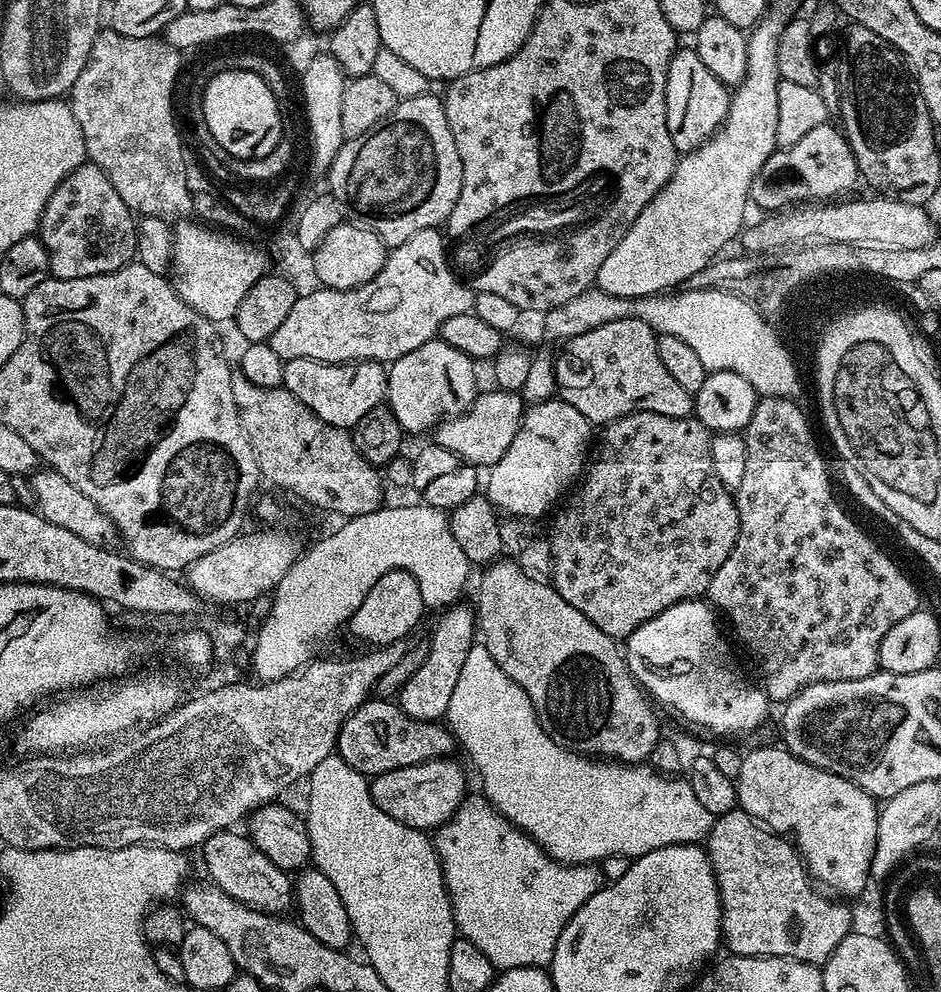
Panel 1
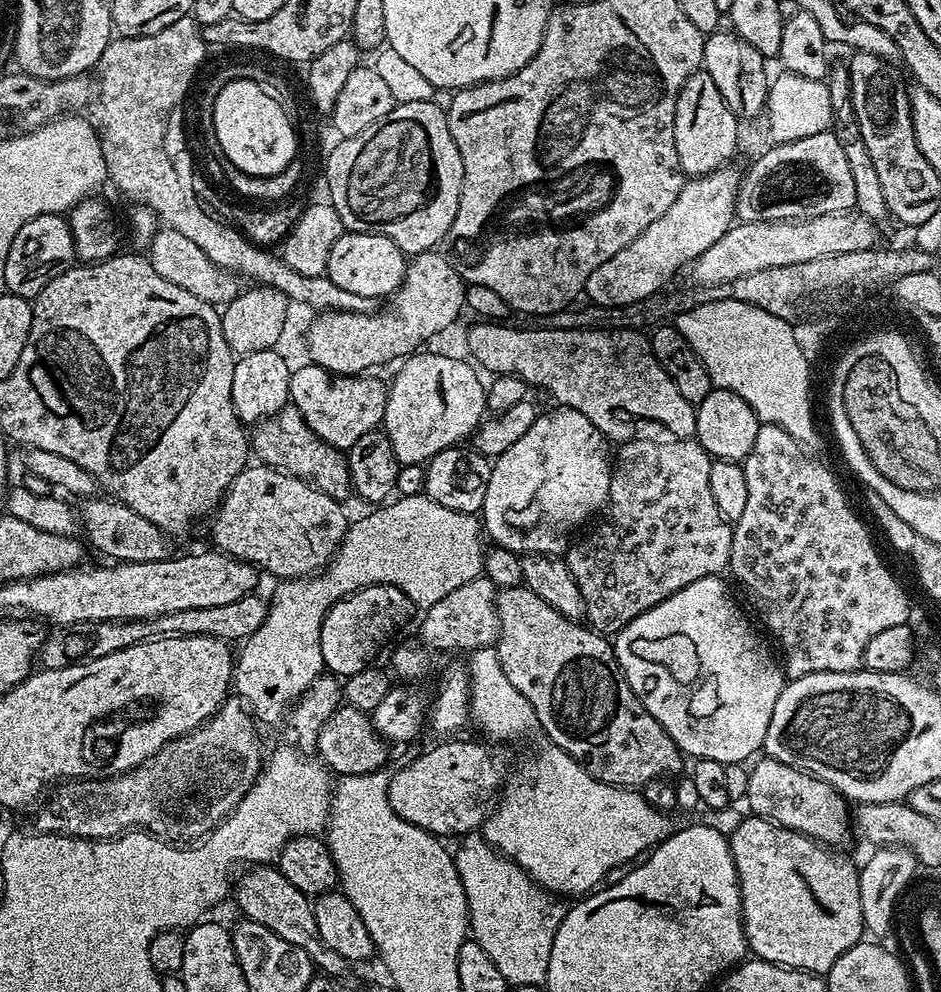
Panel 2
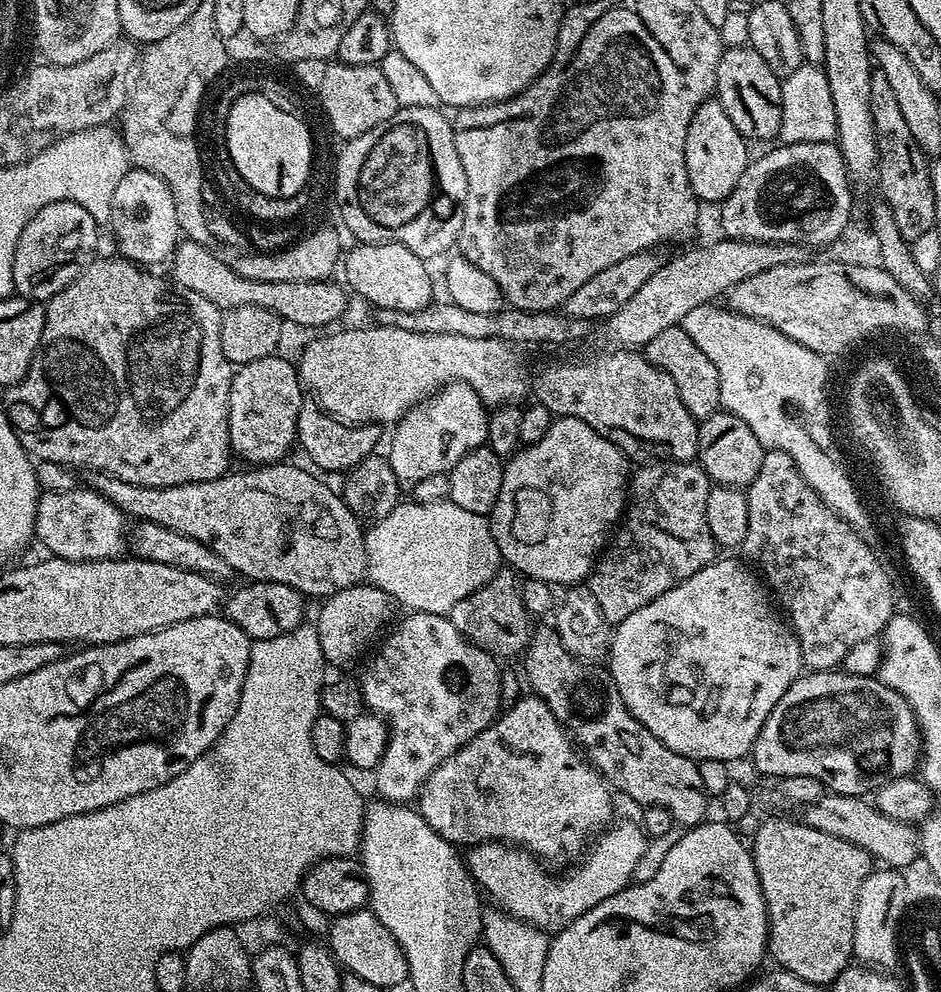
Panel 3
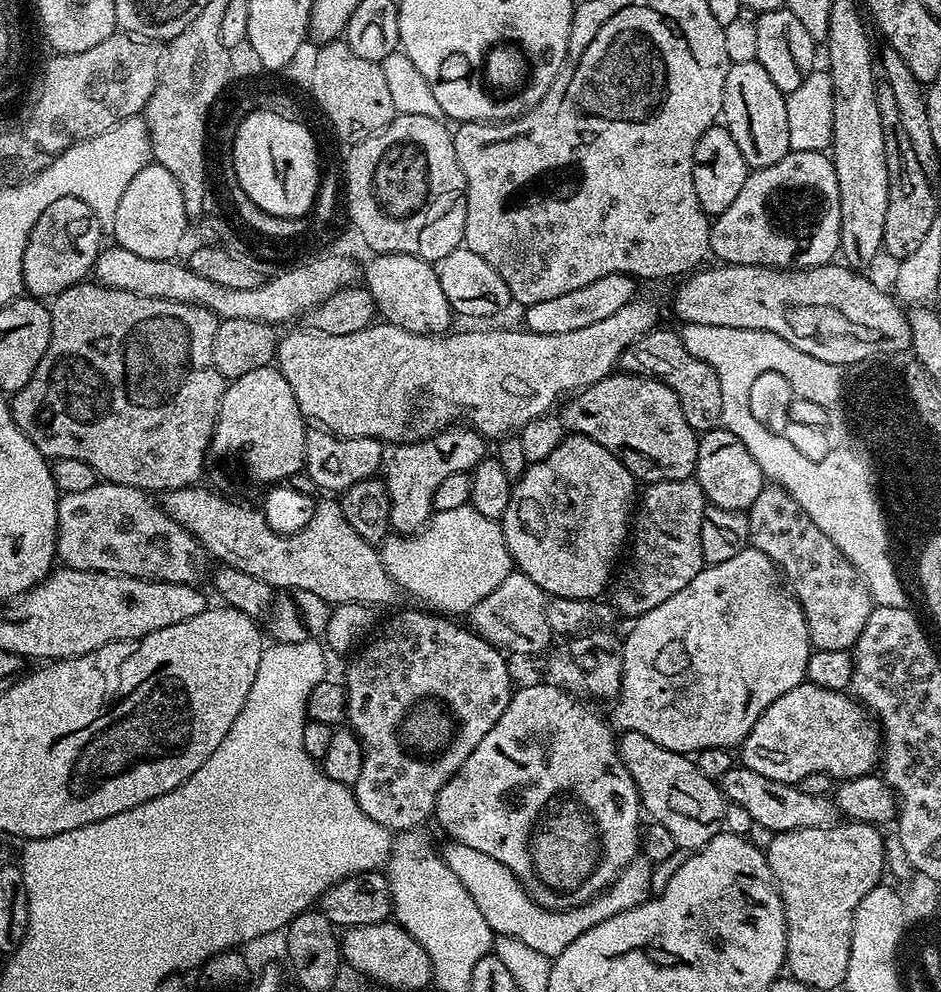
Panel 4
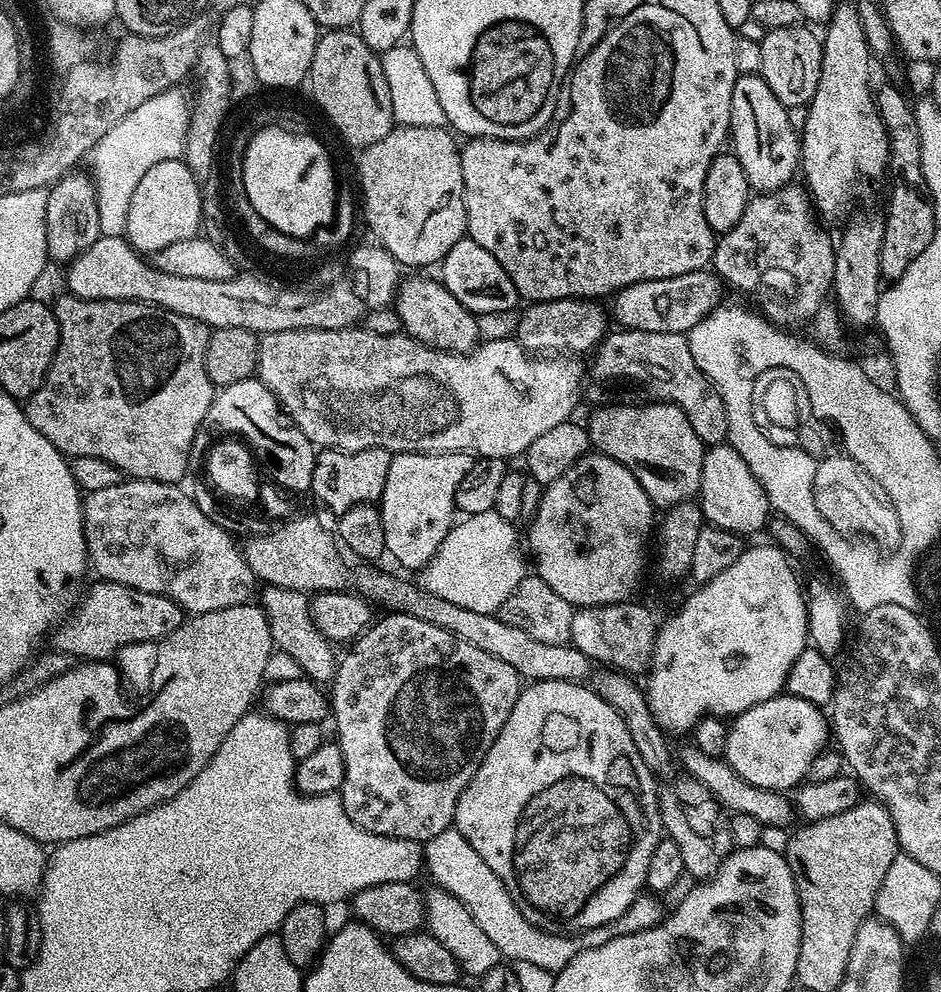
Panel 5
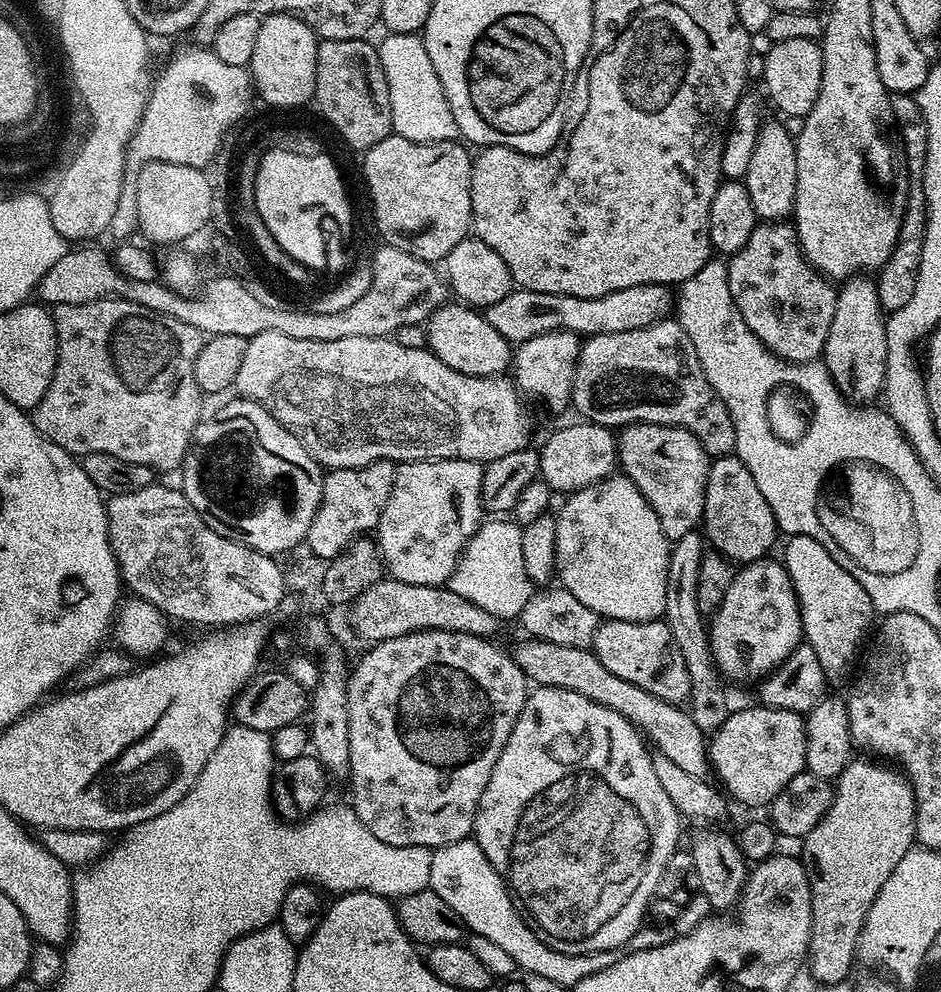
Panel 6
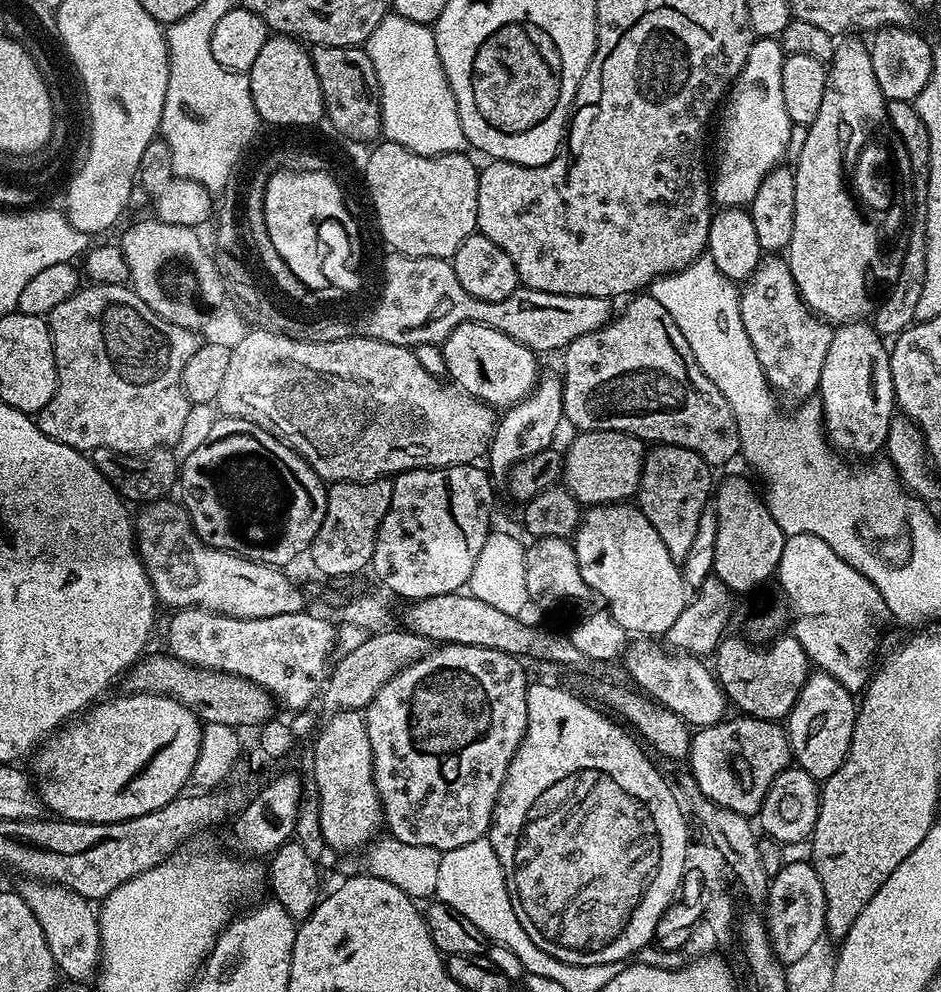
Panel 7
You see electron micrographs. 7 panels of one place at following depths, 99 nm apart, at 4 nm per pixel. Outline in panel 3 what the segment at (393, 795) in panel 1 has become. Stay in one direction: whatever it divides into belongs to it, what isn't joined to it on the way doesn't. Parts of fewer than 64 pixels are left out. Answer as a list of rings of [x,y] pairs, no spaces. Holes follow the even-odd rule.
[[[535,694],[527,695],[521,695],[515,703],[505,707],[482,734],[450,754],[450,758],[426,778],[420,787],[418,811],[428,825],[453,846],[498,840],[522,847],[544,862],[579,857],[590,841],[613,823],[614,792],[578,751],[573,737],[554,718],[547,702]]]

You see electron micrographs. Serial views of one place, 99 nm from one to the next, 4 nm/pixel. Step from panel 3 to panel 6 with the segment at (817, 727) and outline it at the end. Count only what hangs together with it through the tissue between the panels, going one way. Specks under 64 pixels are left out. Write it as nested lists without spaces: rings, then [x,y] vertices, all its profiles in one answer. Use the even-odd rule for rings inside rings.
[[[755,707],[744,708],[741,712],[729,711],[726,722],[722,722],[720,729],[711,733],[707,741],[708,762],[714,776],[716,772],[721,780],[723,791],[733,801],[736,799],[752,808],[759,804],[771,805],[782,786],[805,771],[806,762],[805,717],[790,710]]]

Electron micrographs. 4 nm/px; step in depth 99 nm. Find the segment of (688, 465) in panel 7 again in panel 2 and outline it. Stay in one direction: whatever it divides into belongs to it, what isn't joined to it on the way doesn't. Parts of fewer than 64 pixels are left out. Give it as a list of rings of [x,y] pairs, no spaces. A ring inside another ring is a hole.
[[[506,322],[476,323],[480,324],[468,332],[467,355],[485,373],[517,376],[530,386],[537,384],[556,399],[553,401],[557,405],[586,414],[609,441],[670,442],[695,437],[696,405],[682,398],[682,390],[674,386],[670,374],[654,358],[649,337],[643,331],[551,326],[514,328]]]

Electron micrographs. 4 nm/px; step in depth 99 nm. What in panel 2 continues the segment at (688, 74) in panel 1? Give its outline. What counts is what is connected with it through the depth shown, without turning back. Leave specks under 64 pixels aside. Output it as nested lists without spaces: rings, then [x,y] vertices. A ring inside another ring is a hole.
[[[703,70],[695,72],[680,86],[676,113],[674,114],[674,146],[678,150],[678,162],[685,177],[705,176],[725,167],[736,152],[736,139],[740,136],[738,117],[726,106],[714,78]]]

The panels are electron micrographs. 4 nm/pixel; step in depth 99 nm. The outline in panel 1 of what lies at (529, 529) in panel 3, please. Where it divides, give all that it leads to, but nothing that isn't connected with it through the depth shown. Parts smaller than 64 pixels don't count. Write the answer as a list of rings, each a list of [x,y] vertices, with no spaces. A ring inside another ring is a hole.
[[[553,398],[541,404],[531,405],[525,411],[518,434],[514,434],[514,442],[510,442],[510,450],[506,450],[506,454],[502,454],[500,461],[492,465],[487,473],[486,495],[492,503],[492,507],[496,509],[497,513],[511,514],[522,520],[536,522],[541,519],[539,516],[546,515],[545,517],[547,517],[561,503],[565,493],[581,479],[586,468],[586,461],[590,456],[592,432],[594,436],[593,425],[589,424],[588,419],[582,414],[578,414],[578,410],[574,410],[574,406],[568,403],[567,399]]]

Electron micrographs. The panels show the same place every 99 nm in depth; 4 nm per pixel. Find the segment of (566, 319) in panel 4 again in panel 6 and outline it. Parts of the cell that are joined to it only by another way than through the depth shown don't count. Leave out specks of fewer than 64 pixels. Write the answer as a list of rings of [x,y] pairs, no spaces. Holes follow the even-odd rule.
[[[547,332],[515,345],[514,383],[517,389],[529,401],[541,400],[552,412],[567,409],[572,402],[572,383],[581,343],[581,337],[574,332]]]

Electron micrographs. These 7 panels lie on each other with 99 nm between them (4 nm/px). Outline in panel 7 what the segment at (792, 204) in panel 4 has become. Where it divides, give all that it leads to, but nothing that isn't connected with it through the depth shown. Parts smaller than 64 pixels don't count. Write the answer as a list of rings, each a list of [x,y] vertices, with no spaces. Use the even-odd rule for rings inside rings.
[[[765,255],[760,265],[743,281],[739,293],[742,326],[746,326],[750,346],[754,346],[758,354],[768,385],[785,401],[803,402],[809,399],[820,387],[833,325],[808,309],[783,255]]]

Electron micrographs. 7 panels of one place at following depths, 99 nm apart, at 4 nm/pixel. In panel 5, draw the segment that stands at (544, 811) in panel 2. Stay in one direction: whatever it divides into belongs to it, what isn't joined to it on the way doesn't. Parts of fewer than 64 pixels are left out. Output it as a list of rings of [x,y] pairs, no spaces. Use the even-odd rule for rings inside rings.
[[[454,826],[447,828],[442,834],[423,841],[424,868],[432,875],[432,884],[444,892],[449,892],[466,910],[470,910],[470,918],[478,922],[480,927],[494,946],[498,946],[501,957],[508,962],[531,962],[534,966],[542,966],[542,970],[558,973],[574,958],[583,948],[602,946],[608,940],[613,940],[617,935],[634,934],[638,930],[650,930],[655,924],[664,921],[666,908],[659,904],[657,897],[652,894],[637,896],[633,904],[625,910],[624,915],[614,923],[603,924],[600,928],[592,928],[589,932],[580,935],[557,934],[549,932],[547,928],[540,928],[531,924],[518,910],[514,898],[506,890],[502,878],[486,866],[486,862],[479,856],[478,850],[462,838],[462,834]]]

